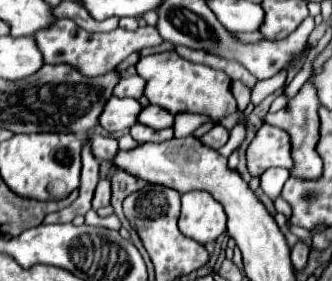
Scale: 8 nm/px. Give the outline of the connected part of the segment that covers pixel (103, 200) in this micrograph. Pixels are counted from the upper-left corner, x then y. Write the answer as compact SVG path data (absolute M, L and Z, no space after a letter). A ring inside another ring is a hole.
M102 178L96 186L96 192L94 192L94 200L92 200L92 208L98 210L102 206L108 206L110 204L110 180Z

